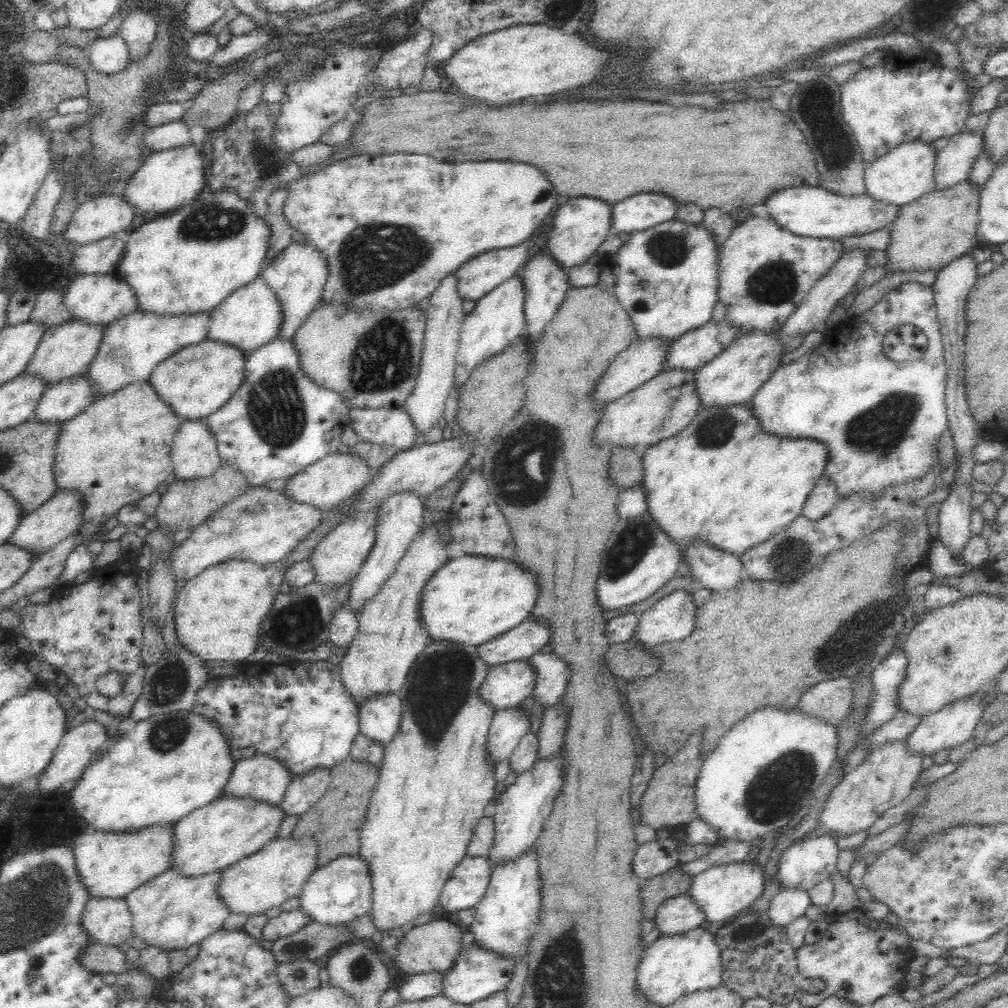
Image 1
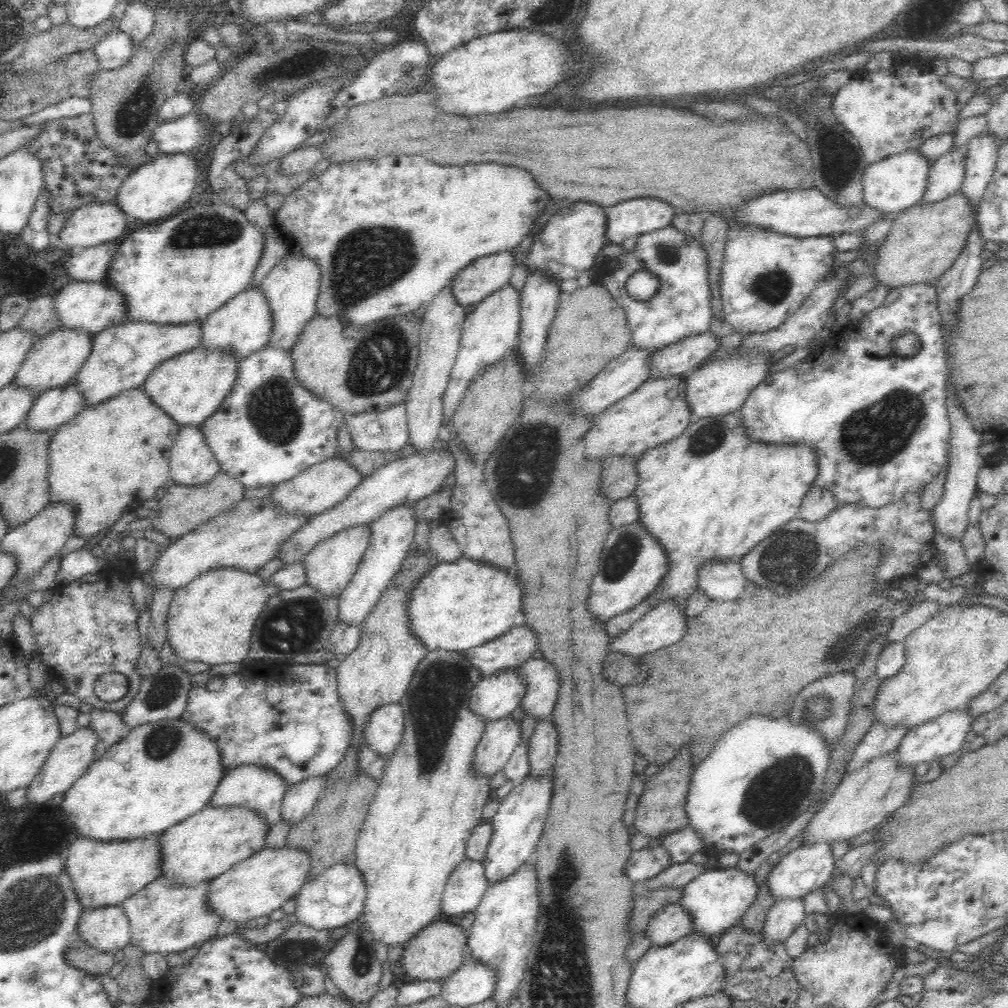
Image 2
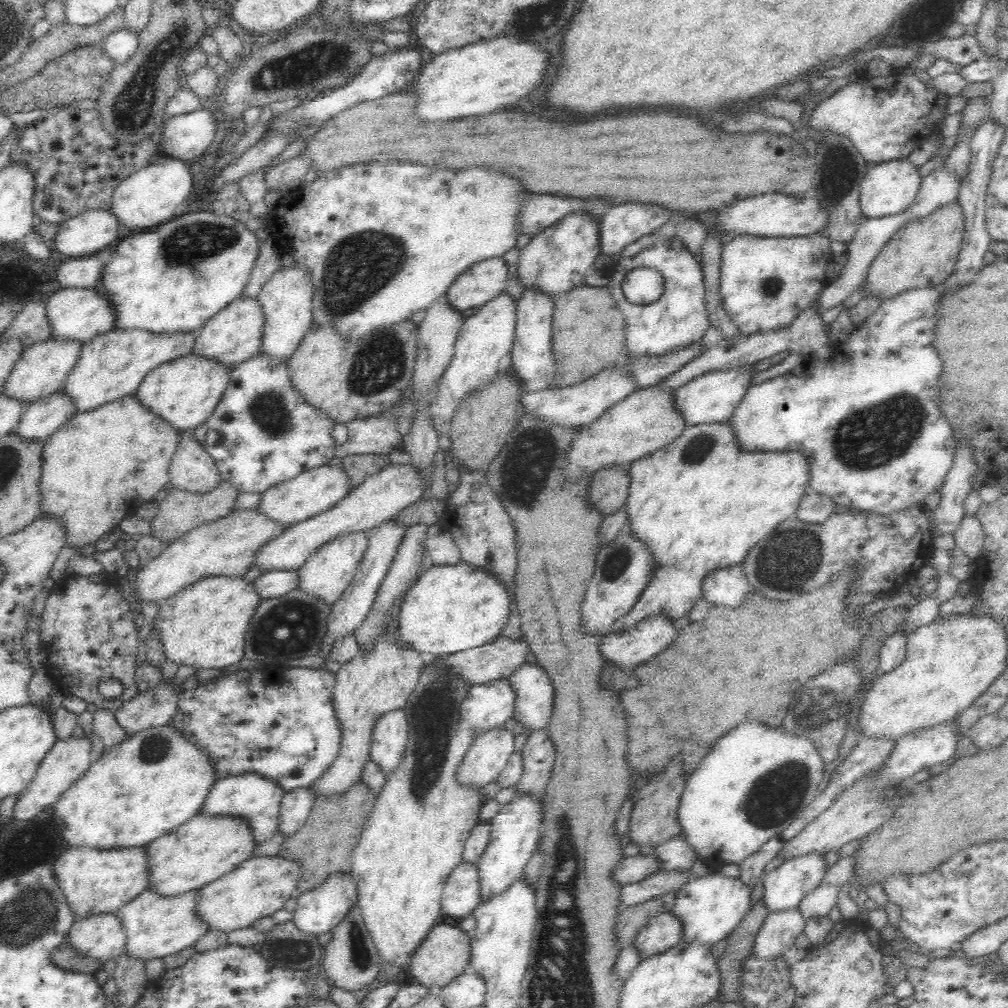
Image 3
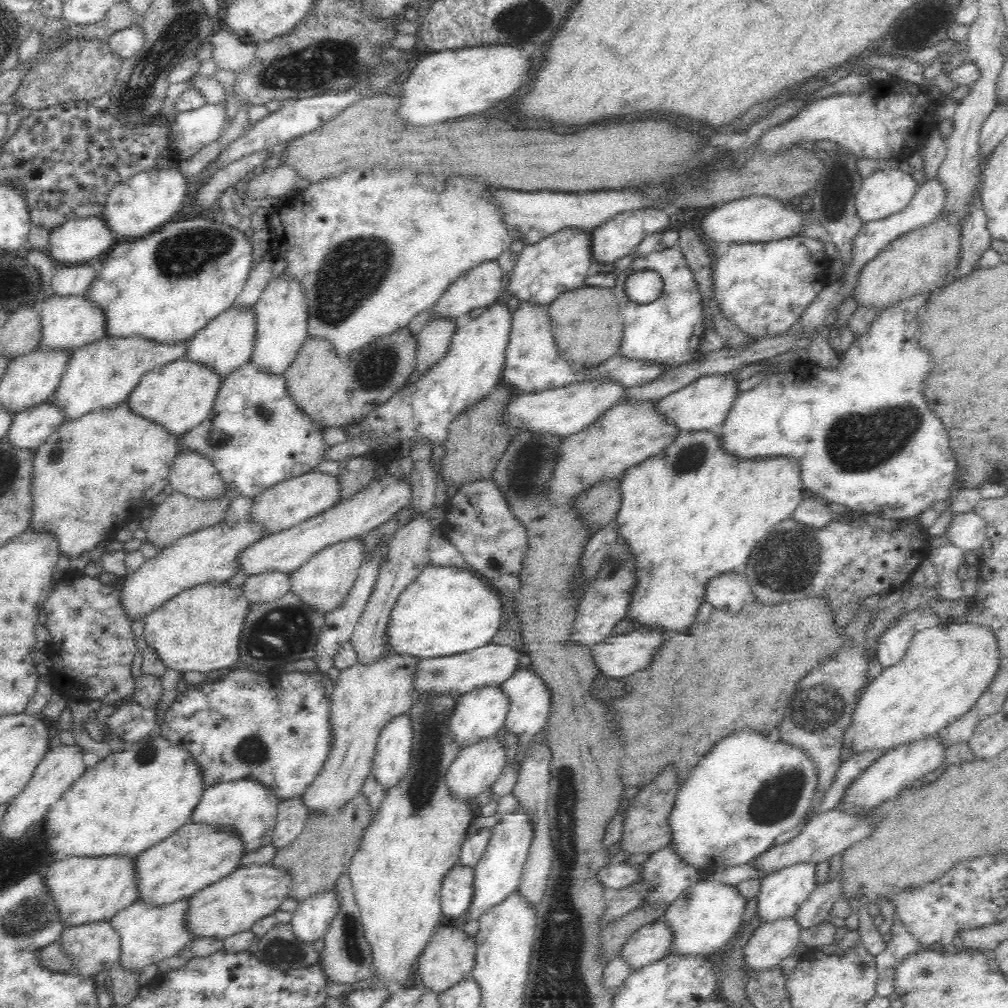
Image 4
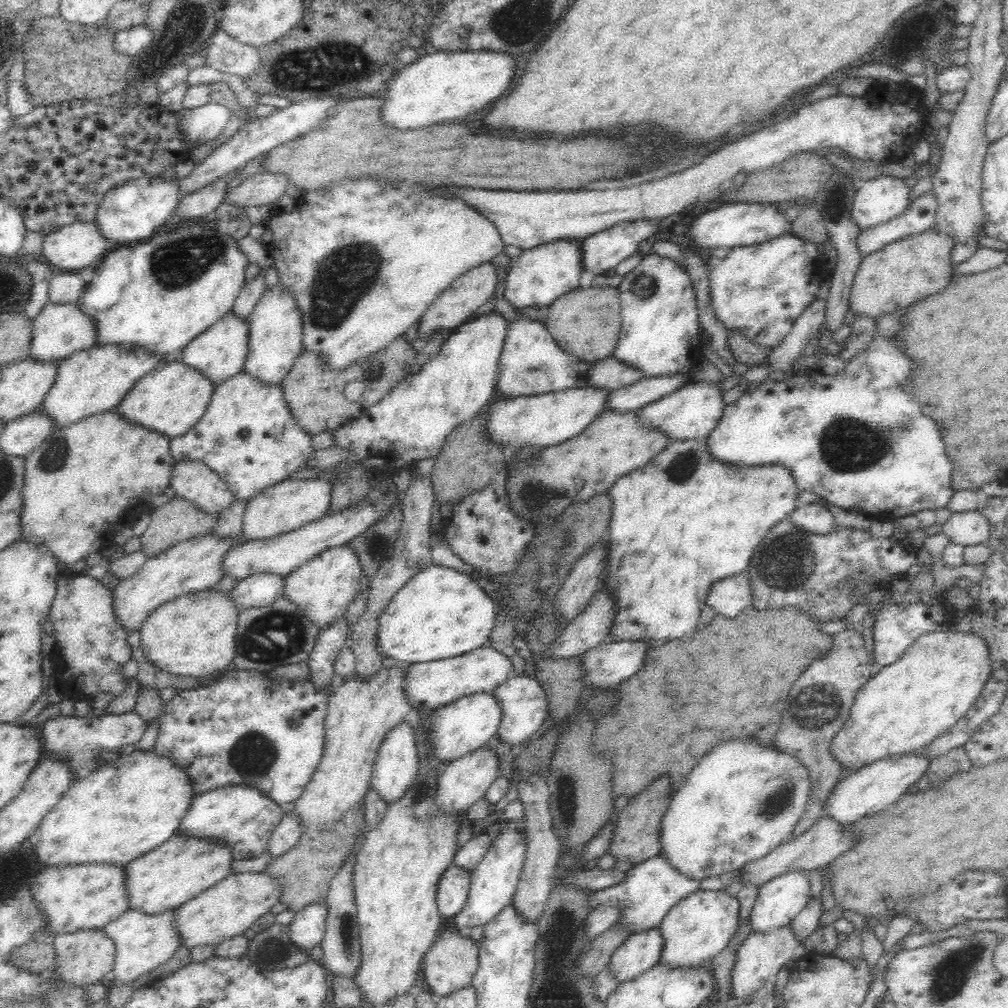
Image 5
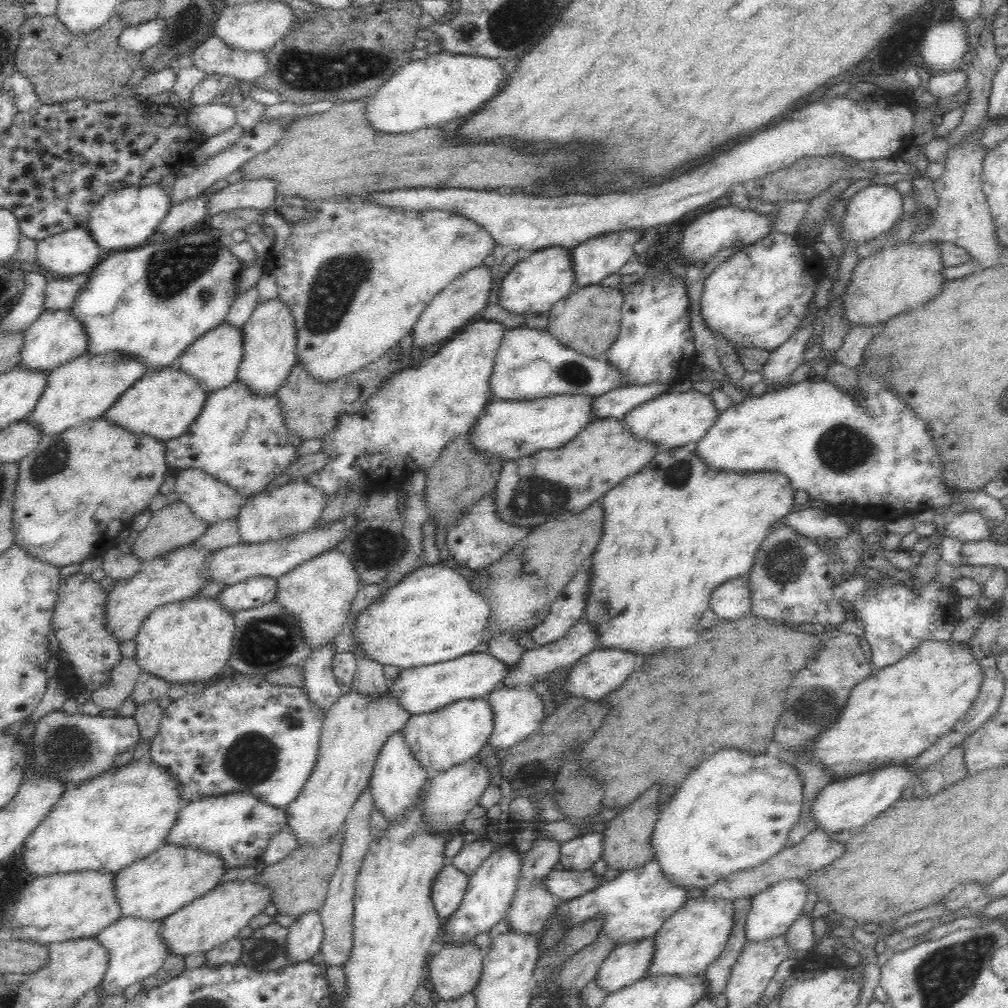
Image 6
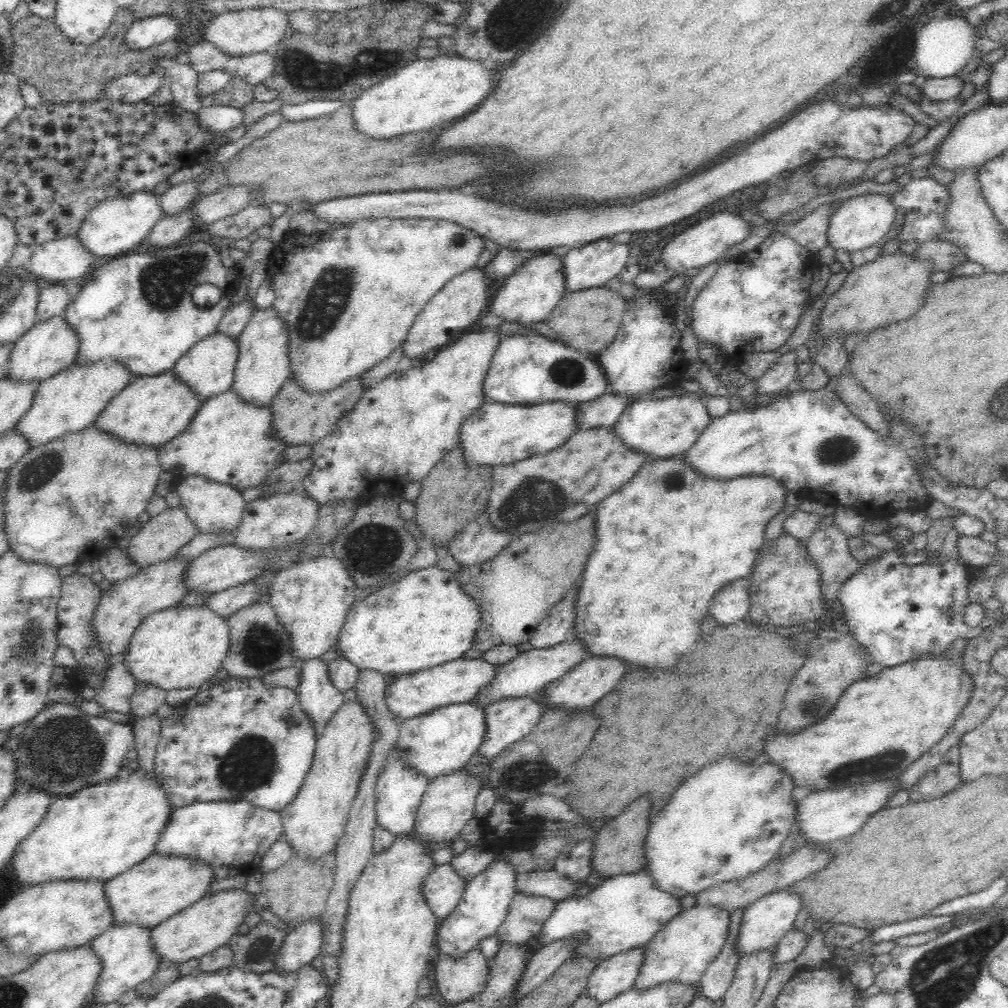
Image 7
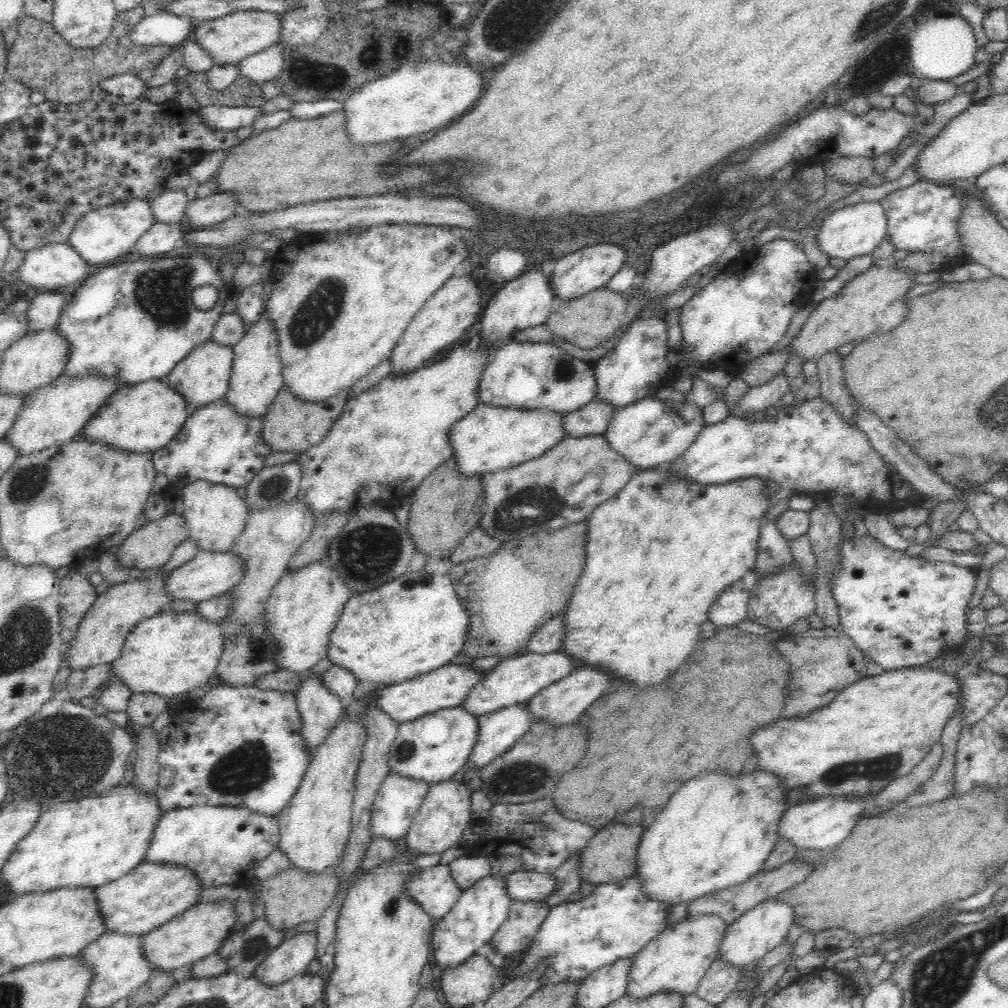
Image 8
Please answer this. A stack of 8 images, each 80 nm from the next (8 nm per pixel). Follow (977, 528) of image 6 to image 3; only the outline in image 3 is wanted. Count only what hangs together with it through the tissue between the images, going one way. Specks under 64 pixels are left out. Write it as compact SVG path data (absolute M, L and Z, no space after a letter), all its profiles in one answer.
M964 514L958 528L952 533L958 550L962 550L974 563L980 556L985 543L985 530L974 514Z

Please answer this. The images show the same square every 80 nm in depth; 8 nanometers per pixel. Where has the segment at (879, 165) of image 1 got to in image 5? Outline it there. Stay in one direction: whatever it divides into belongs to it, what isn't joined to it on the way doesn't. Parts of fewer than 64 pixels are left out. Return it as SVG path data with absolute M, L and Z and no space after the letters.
M876 177L859 182L850 219L860 233L900 216L909 206L908 187L900 178Z

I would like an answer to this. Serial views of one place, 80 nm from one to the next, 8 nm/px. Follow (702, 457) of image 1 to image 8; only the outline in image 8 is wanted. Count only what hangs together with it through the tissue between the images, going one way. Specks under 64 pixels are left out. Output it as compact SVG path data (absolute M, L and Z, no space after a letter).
M666 466L634 473L624 488L621 488L610 500L599 504L586 520L586 544L584 544L586 560L564 613L564 639L560 652L574 659L578 668L586 668L586 665L590 665L591 668L598 668L611 674L618 682L627 682L627 684L634 682L636 688L654 686L654 684L660 684L664 678L668 678L694 650L702 624L708 621L706 614L709 614L716 598L730 584L742 579L744 574L753 570L762 518L767 511L766 508L772 505L772 501L764 495L766 494L764 488L766 488L764 481L757 477L717 485L698 485L684 477L676 477L676 475L670 477Z

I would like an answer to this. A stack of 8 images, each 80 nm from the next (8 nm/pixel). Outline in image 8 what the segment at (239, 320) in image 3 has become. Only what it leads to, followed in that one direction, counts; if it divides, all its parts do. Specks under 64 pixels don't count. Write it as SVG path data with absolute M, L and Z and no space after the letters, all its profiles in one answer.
M206 341L180 360L164 380L170 387L180 392L184 403L186 403L186 408L194 412L196 409L208 406L225 396L232 370L232 358L234 358L233 347Z

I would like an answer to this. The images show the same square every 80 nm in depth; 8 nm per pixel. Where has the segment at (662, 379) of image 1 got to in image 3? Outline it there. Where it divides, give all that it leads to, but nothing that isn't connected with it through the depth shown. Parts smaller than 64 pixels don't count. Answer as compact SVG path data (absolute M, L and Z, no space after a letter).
M649 386L631 392L620 402L613 404L600 418L580 428L570 442L568 466L564 476L572 482L590 479L596 471L606 467L624 467L642 459L652 452L676 440L685 429L684 419L672 403L674 390L662 391L660 387Z

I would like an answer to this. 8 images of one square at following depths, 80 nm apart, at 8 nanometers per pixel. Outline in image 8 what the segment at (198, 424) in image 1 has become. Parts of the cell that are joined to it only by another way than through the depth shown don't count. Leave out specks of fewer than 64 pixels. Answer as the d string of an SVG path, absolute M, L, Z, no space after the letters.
M195 480L182 488L184 523L188 538L194 541L197 550L206 552L228 552L236 537L244 530L249 511L235 487L212 484L206 480Z

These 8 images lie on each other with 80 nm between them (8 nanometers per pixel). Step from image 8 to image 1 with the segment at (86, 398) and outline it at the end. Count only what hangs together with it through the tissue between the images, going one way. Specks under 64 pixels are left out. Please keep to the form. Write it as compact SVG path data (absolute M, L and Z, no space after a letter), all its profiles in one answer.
M132 311L132 314L113 320L103 328L100 348L86 368L86 377L96 387L96 396L103 397L129 384L148 381L148 375L169 356L206 339L210 312L193 315L156 315Z

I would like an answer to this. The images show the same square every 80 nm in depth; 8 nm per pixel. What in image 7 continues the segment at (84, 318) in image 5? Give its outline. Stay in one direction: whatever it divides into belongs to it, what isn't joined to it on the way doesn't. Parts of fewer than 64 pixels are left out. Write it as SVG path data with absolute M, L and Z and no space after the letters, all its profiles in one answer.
M61 315L53 316L45 321L36 322L35 325L26 331L14 342L14 348L8 356L8 372L4 379L16 379L20 381L38 381L38 384L58 371L63 371L74 363L76 352L80 346L80 339L76 333L68 327L68 323Z

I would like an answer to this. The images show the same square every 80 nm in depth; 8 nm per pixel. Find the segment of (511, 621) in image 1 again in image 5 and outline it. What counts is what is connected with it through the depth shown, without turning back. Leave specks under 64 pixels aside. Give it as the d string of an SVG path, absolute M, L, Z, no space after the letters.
M432 563L412 575L390 596L388 606L378 616L377 646L382 660L390 658L407 665L452 659L481 648L488 641L495 622L495 601L467 573Z

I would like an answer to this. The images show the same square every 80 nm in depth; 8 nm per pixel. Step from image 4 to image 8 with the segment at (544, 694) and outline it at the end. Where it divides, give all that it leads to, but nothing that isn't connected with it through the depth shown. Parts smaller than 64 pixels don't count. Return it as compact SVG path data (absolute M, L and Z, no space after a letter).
M525 704L512 705L479 716L476 720L478 736L466 766L480 770L508 751L535 722Z

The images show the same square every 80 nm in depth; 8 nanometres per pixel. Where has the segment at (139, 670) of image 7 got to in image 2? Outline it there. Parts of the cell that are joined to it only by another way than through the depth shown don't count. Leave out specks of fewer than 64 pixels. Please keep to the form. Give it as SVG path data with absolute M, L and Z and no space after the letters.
M223 568L203 572L191 583L175 590L168 608L166 629L168 645L170 645L178 661L194 661L209 664L209 666L246 662L252 628L254 628L261 610L264 609L266 600L272 595L270 589L266 586L267 580L260 578L256 573L244 572L234 568Z

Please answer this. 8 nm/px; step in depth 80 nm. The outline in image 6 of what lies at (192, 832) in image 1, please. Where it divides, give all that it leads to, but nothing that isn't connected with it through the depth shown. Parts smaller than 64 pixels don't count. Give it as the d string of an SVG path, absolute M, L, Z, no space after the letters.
M162 844L152 854L115 874L112 885L120 906L120 917L132 916L155 921L174 914L218 885L225 873L222 864L224 861L218 855L210 855L192 847Z

